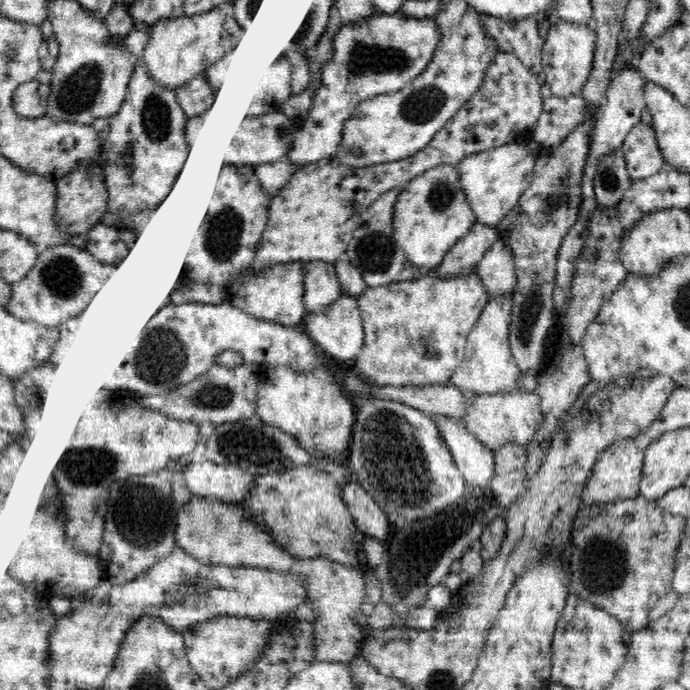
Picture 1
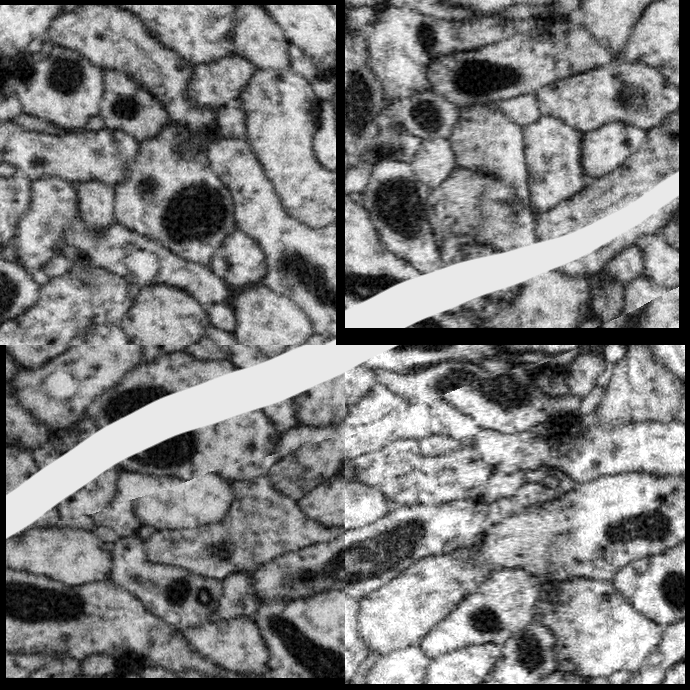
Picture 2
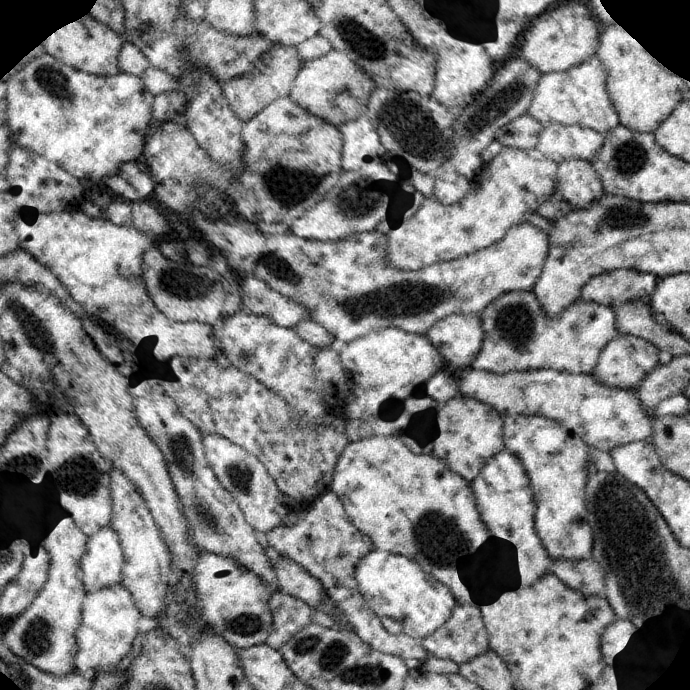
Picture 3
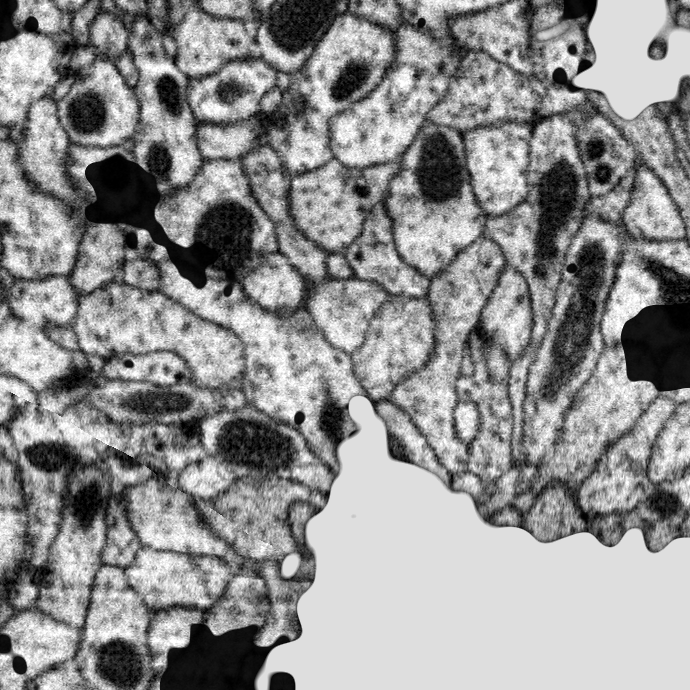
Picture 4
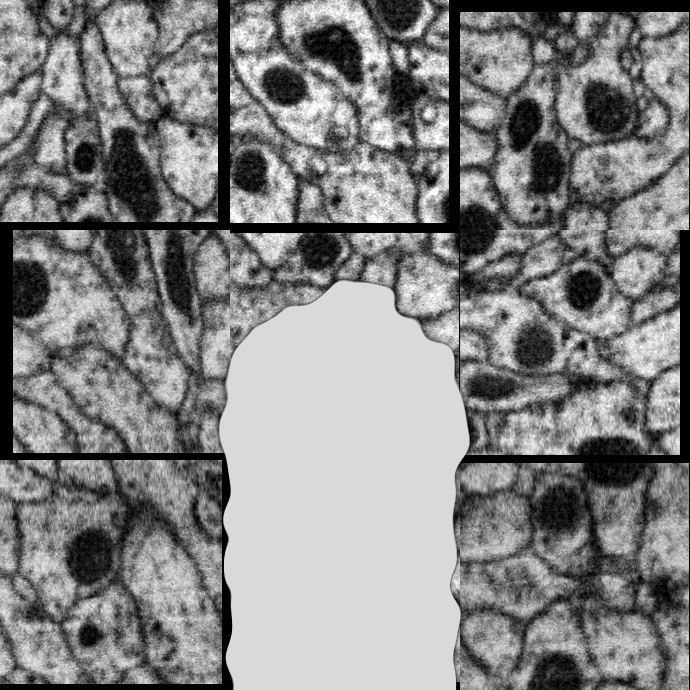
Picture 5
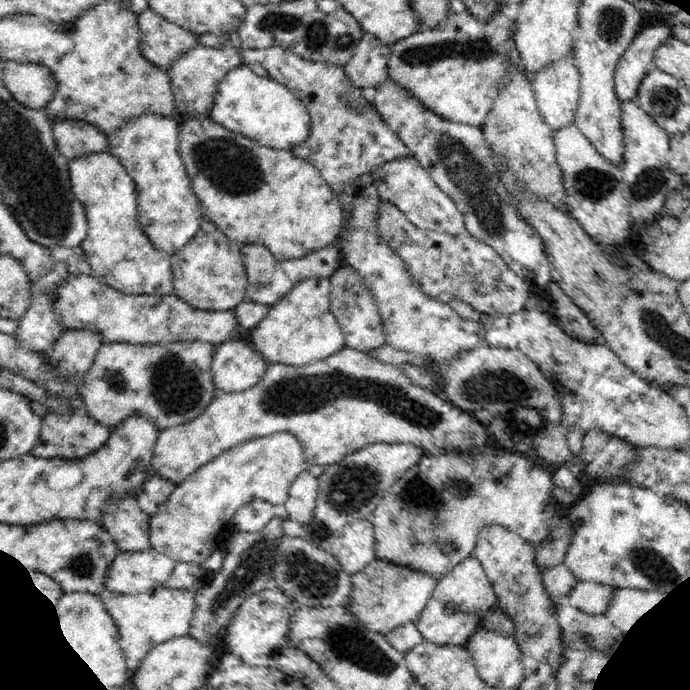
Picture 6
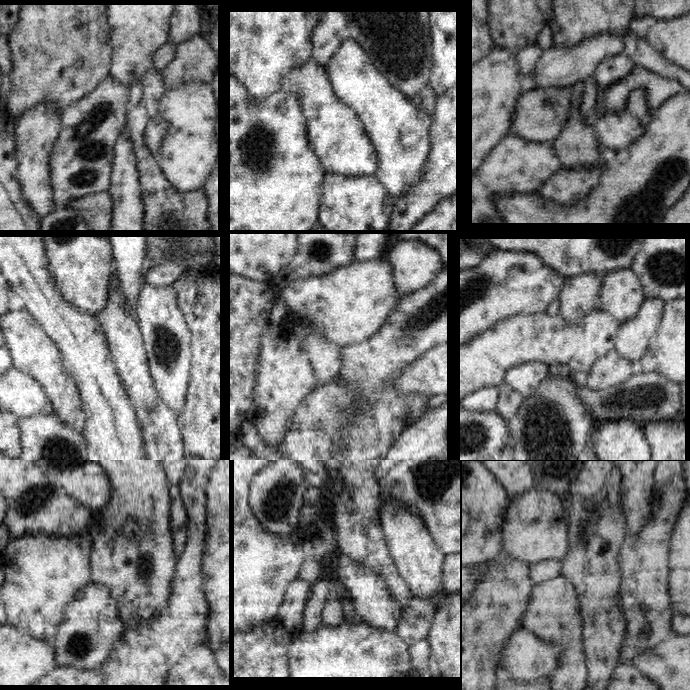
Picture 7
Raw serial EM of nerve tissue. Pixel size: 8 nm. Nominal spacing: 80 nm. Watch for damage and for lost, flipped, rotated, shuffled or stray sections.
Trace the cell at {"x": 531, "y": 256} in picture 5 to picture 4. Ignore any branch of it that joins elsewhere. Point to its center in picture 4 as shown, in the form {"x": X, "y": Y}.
{"x": 139, "y": 273}

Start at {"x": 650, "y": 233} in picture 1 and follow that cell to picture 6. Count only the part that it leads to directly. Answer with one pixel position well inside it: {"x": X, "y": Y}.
{"x": 382, "y": 12}

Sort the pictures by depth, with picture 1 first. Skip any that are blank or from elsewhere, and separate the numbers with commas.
1, 5, 4, 2, 6, 3, 7

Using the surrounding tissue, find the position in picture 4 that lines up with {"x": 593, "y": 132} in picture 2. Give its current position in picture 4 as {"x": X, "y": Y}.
{"x": 151, "y": 621}

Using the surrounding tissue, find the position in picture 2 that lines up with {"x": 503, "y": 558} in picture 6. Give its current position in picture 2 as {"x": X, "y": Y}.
{"x": 564, "y": 227}

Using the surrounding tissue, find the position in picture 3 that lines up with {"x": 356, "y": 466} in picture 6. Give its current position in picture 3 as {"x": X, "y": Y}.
{"x": 347, "y": 224}

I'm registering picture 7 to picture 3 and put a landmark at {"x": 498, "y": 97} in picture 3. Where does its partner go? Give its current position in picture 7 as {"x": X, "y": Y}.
{"x": 627, "y": 404}

